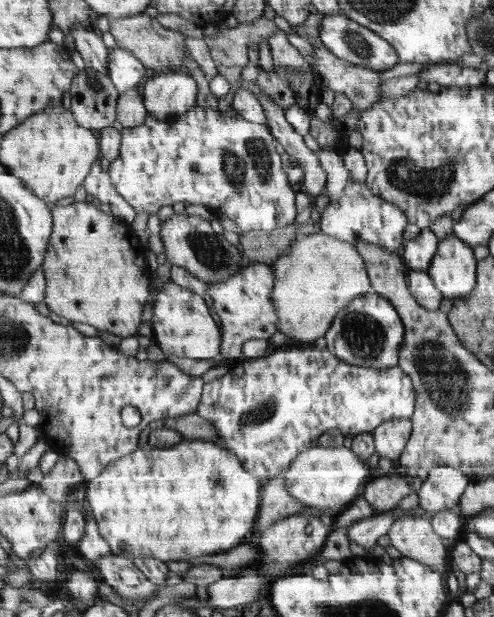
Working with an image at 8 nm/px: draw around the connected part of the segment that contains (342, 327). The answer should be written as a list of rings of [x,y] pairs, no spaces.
[[[372,290],[368,295],[353,300],[343,311],[340,311],[324,337],[327,348],[340,360],[364,368],[384,369],[399,365],[406,334],[407,328],[395,305]]]

